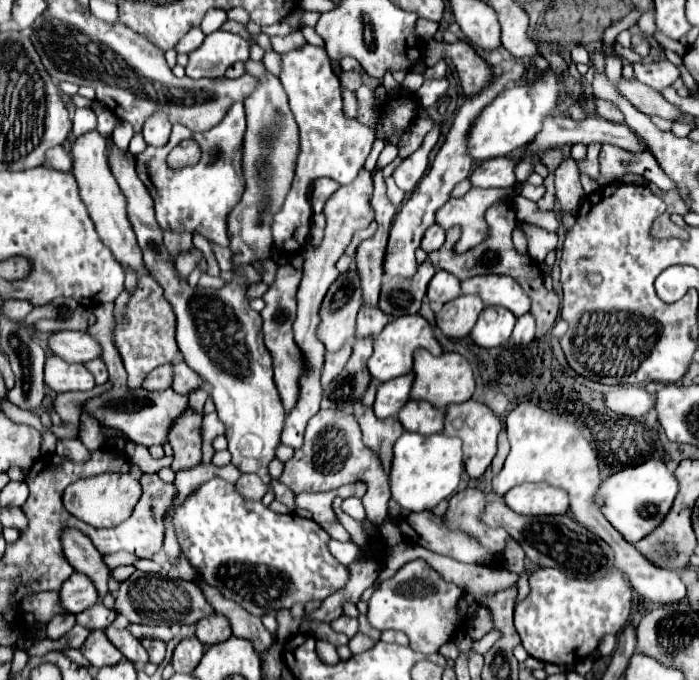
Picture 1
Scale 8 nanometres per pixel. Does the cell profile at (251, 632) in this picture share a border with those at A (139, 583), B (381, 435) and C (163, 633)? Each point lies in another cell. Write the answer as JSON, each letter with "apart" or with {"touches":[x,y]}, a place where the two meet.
{"A":{"touches":[207,598]},"B":"apart","C":"apart"}

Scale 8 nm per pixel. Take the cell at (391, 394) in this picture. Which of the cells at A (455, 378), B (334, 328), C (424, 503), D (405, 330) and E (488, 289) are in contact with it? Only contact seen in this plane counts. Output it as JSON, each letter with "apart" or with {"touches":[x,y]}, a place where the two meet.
{"A":{"touches":[412,384]},"B":"apart","C":"apart","D":{"touches":[396,377]},"E":"apart"}

